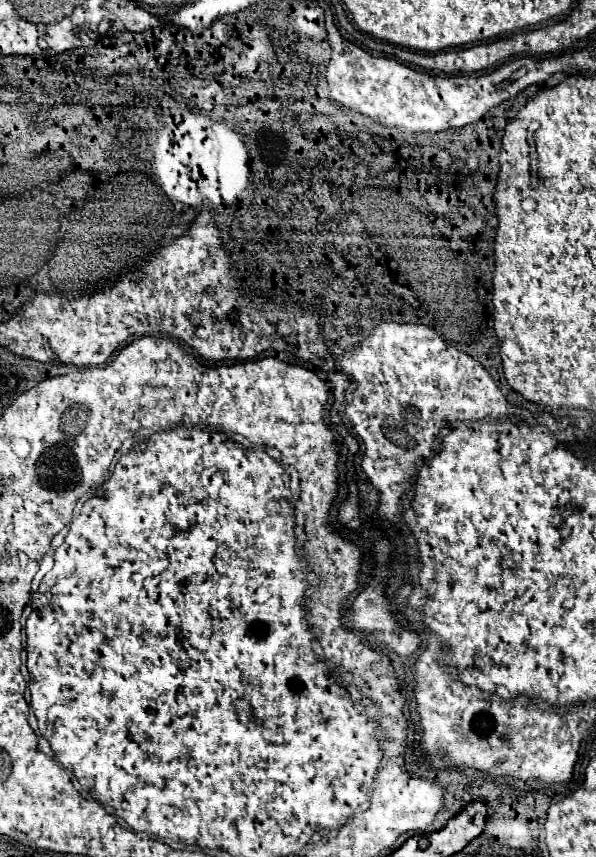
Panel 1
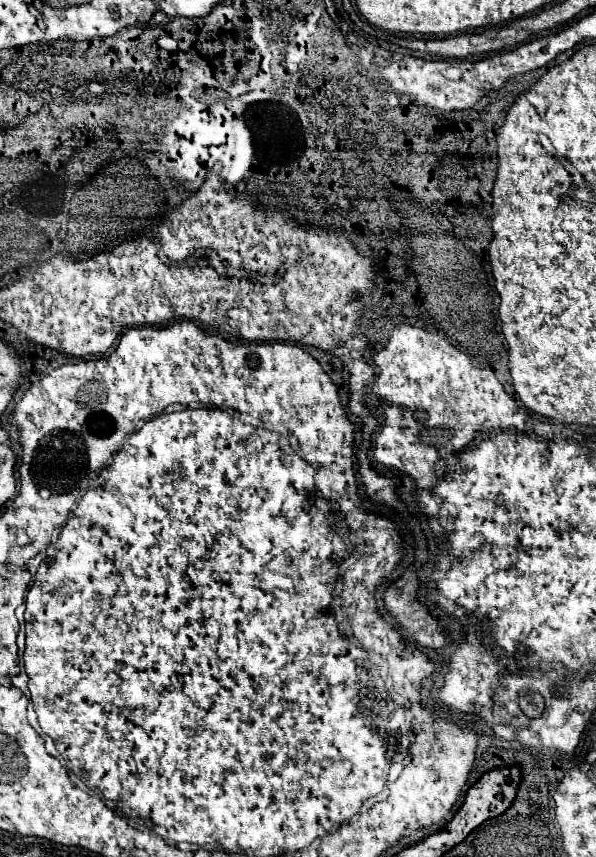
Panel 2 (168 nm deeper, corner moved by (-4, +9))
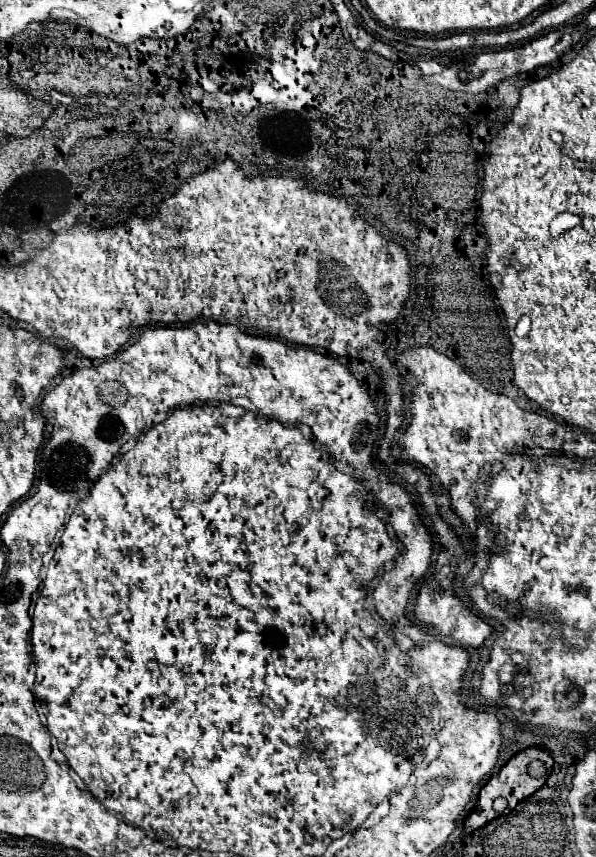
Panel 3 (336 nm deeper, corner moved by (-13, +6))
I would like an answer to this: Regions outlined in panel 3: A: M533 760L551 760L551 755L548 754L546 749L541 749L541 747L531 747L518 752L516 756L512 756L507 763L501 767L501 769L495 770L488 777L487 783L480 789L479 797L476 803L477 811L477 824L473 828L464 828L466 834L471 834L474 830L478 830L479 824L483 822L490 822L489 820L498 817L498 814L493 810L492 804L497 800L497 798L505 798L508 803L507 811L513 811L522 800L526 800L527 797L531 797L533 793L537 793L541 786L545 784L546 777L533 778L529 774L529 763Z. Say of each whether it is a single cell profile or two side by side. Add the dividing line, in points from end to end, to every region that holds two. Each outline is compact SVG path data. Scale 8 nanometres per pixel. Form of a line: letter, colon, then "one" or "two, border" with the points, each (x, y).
A: one

